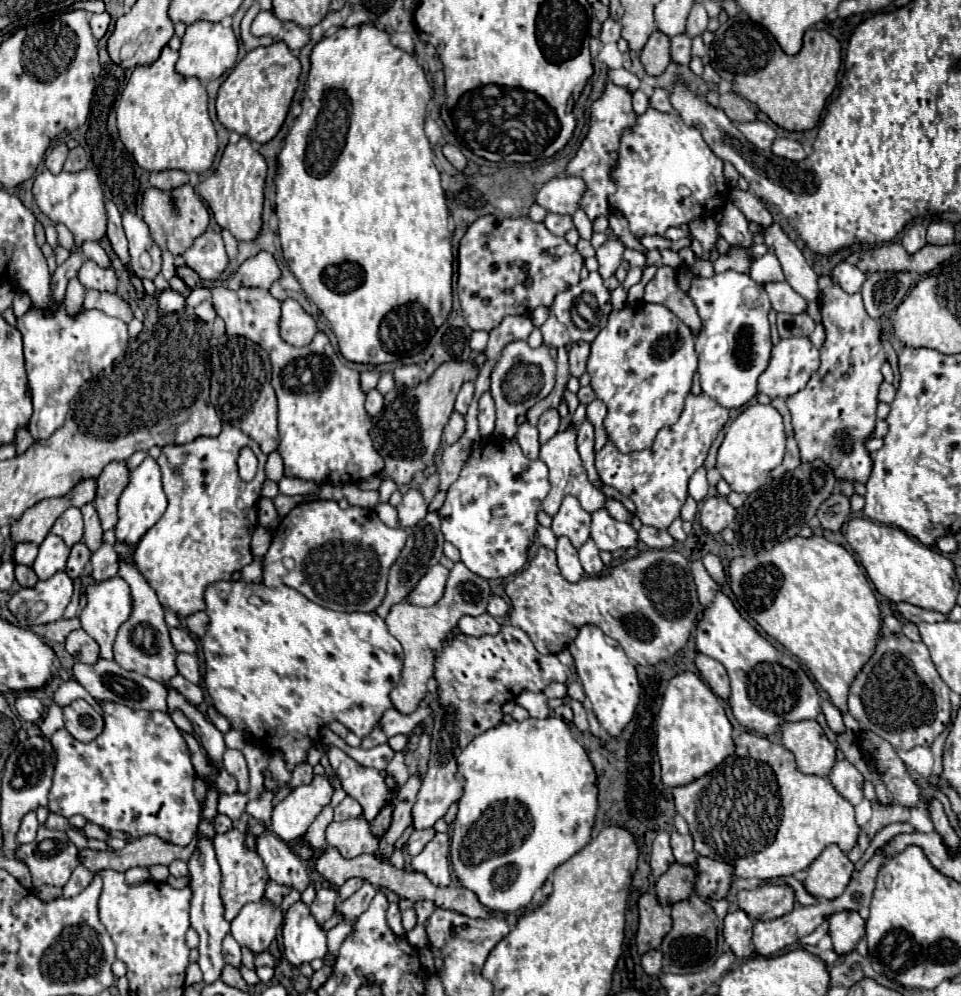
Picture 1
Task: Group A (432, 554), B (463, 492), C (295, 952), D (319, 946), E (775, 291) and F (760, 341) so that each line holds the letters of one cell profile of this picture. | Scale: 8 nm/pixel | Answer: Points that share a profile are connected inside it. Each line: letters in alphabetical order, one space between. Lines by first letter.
A
B
C D
E
F

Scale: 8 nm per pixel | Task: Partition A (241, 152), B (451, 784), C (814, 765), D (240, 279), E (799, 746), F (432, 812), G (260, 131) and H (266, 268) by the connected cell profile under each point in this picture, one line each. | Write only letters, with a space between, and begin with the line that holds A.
A
B F
C E
D H
G

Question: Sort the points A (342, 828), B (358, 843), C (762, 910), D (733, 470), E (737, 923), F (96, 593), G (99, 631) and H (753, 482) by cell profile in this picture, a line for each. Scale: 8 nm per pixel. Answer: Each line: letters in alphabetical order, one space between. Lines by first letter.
A B
C
D H
E
F G

